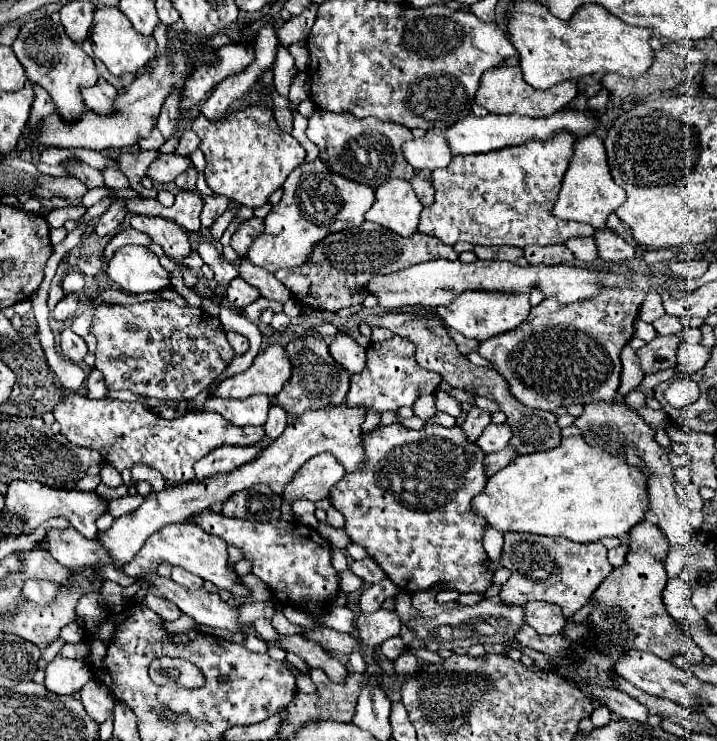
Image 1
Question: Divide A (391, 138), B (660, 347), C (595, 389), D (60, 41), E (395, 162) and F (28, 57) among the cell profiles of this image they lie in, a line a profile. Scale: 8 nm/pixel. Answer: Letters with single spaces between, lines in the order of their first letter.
A E
B
C
D F

